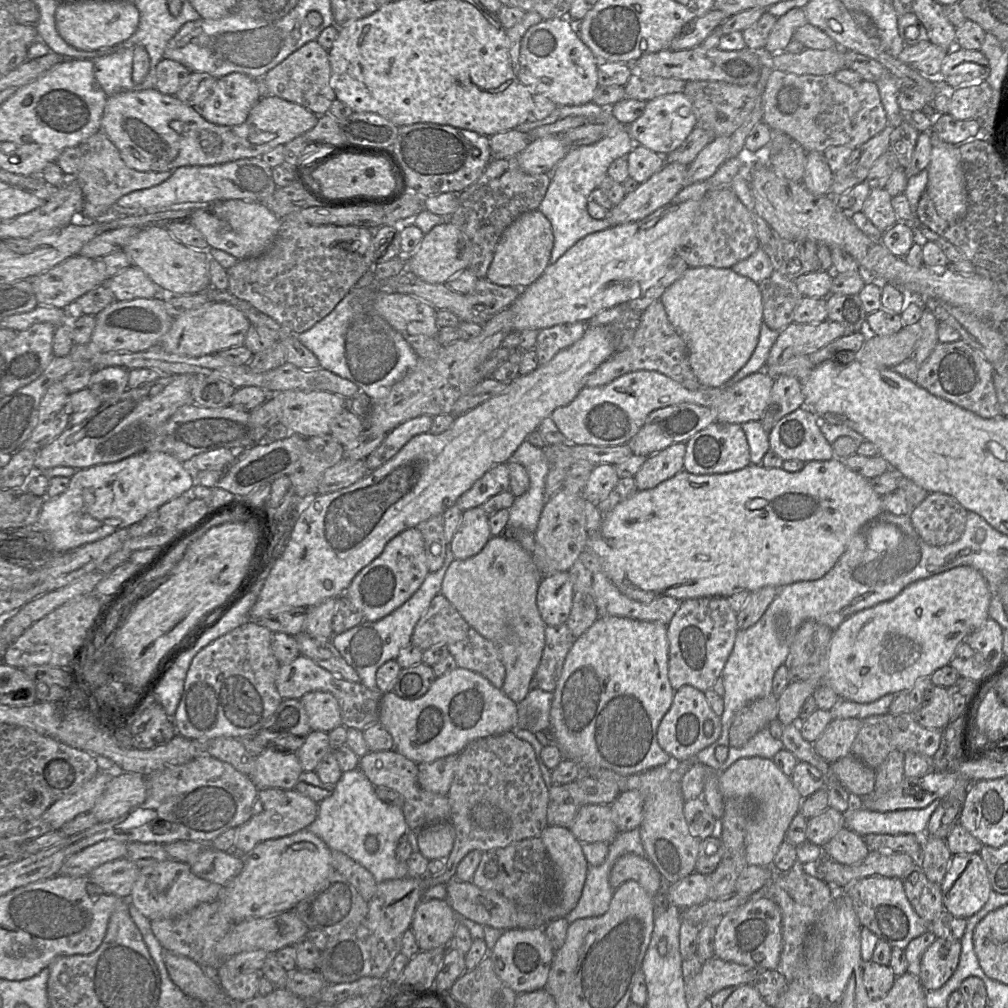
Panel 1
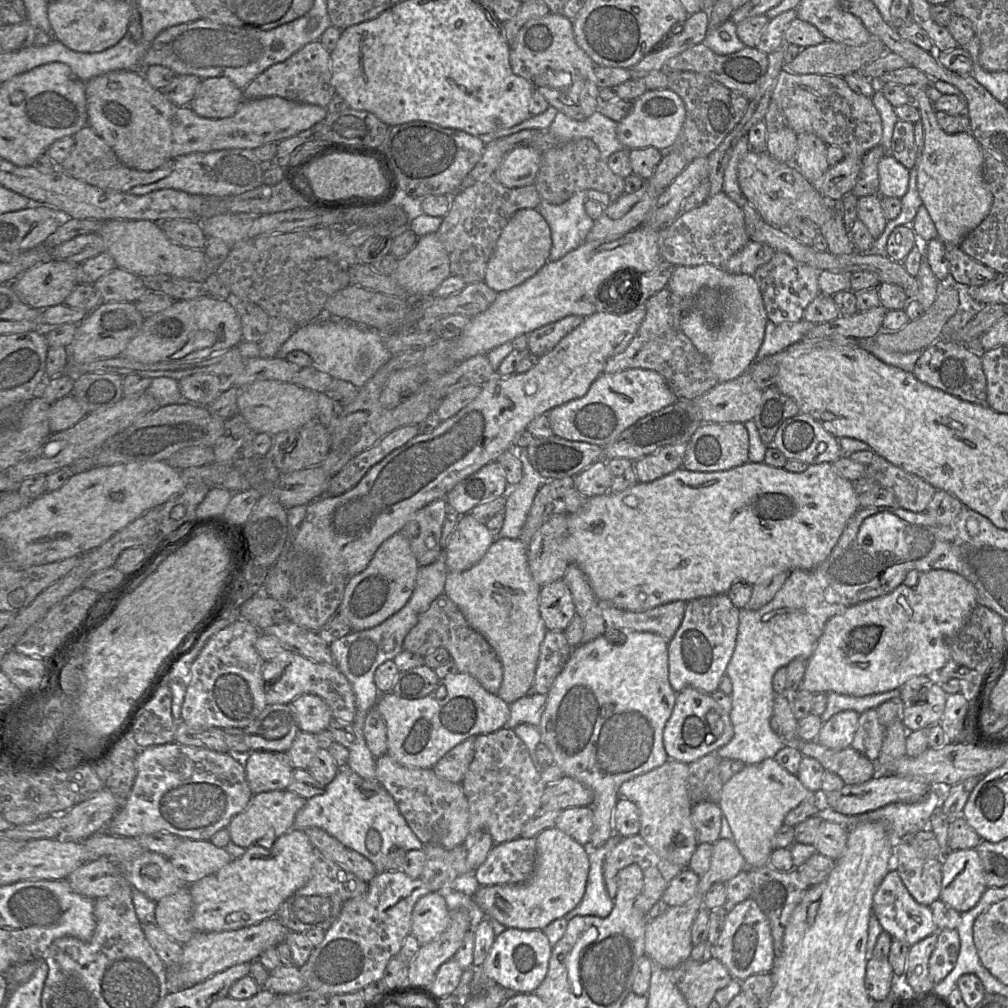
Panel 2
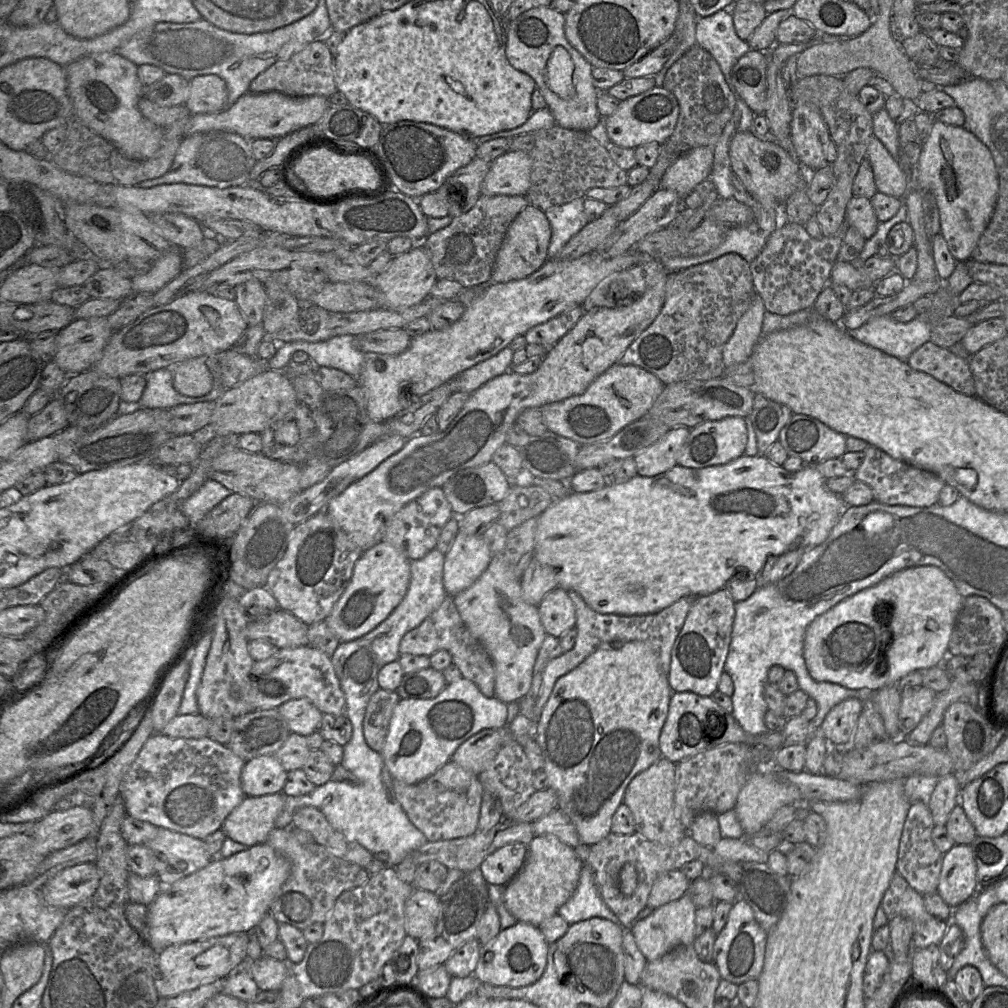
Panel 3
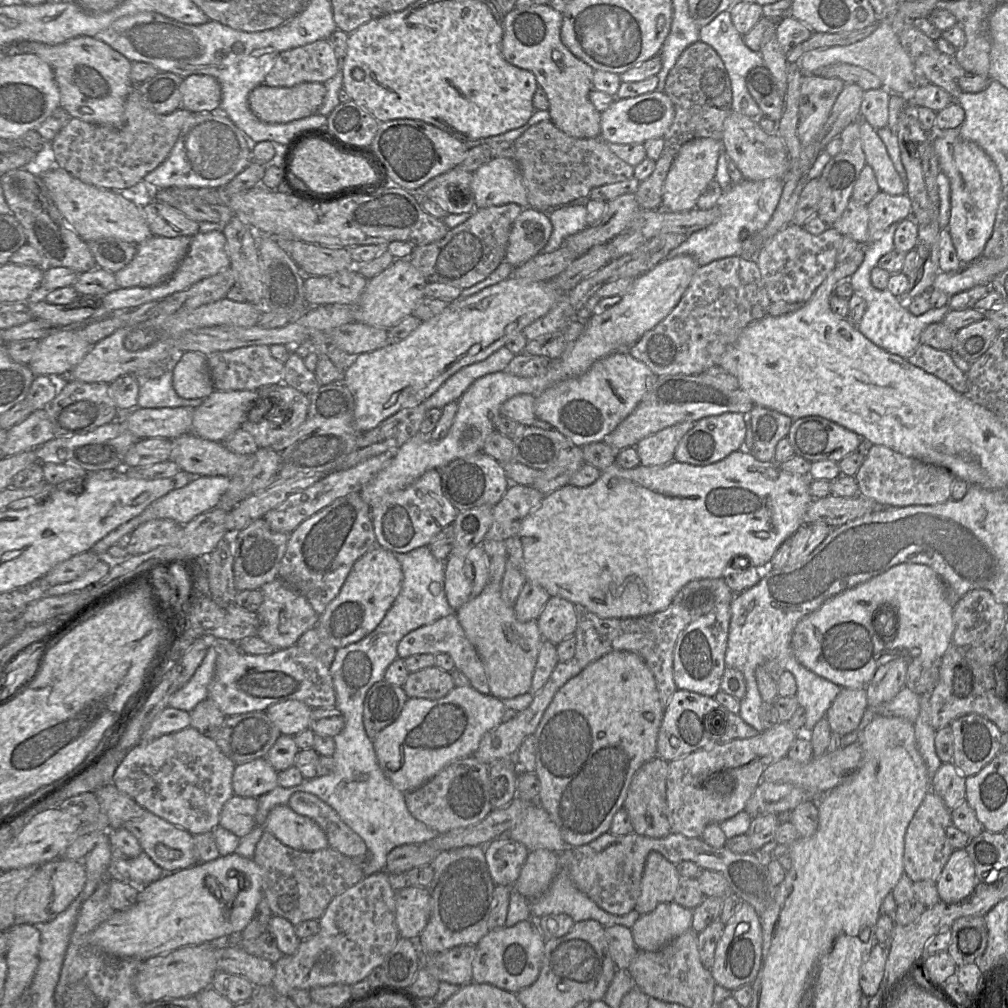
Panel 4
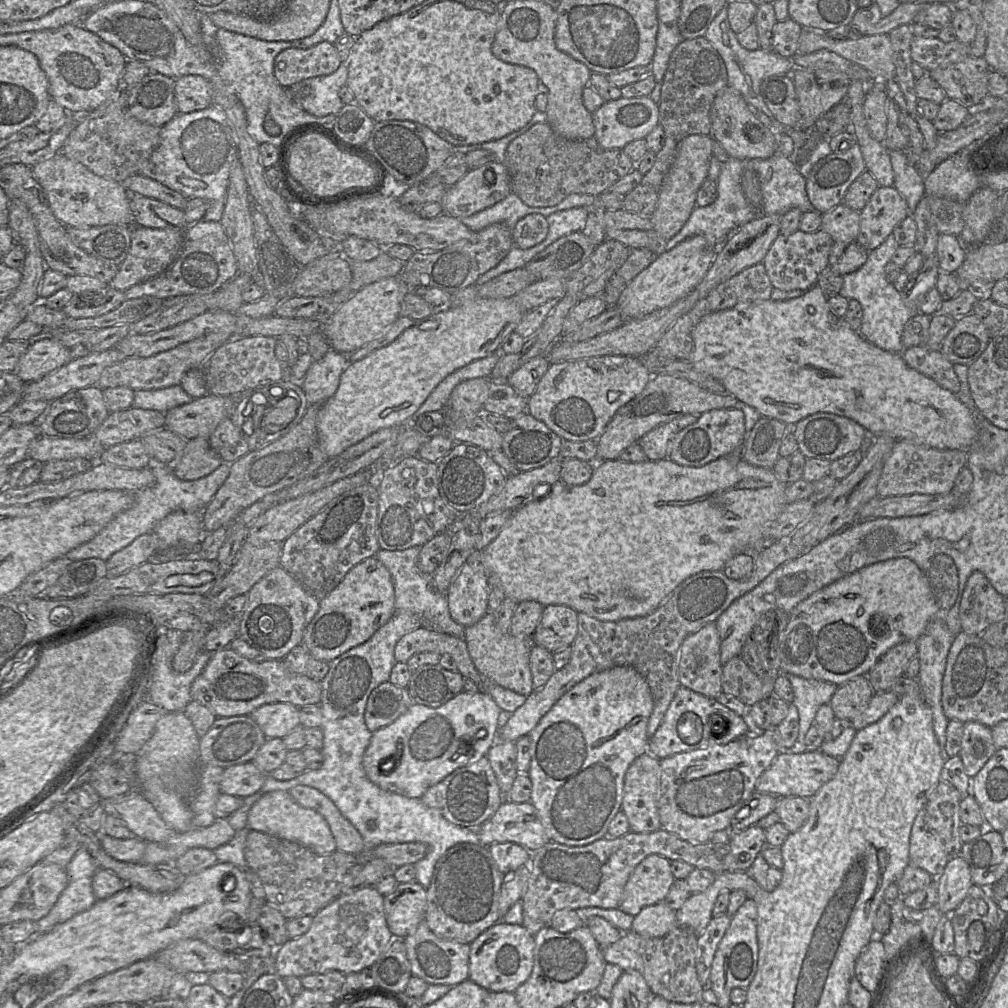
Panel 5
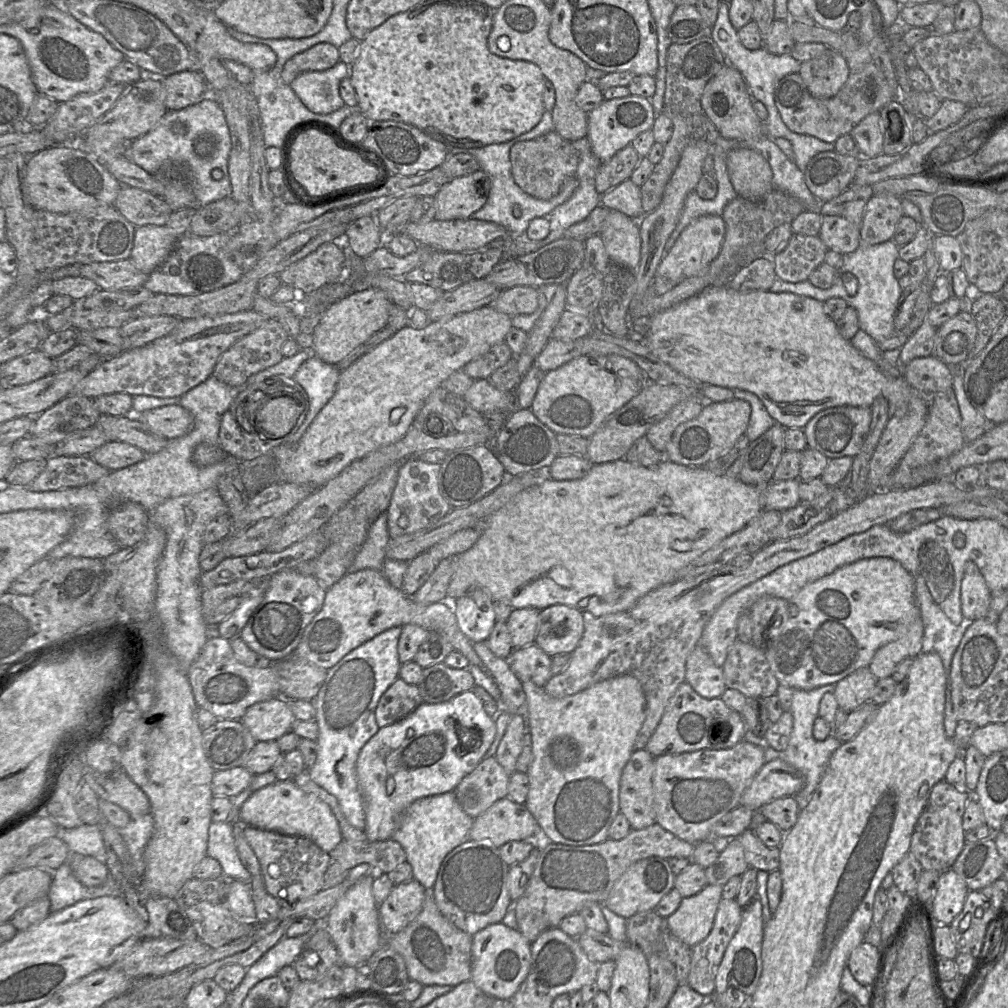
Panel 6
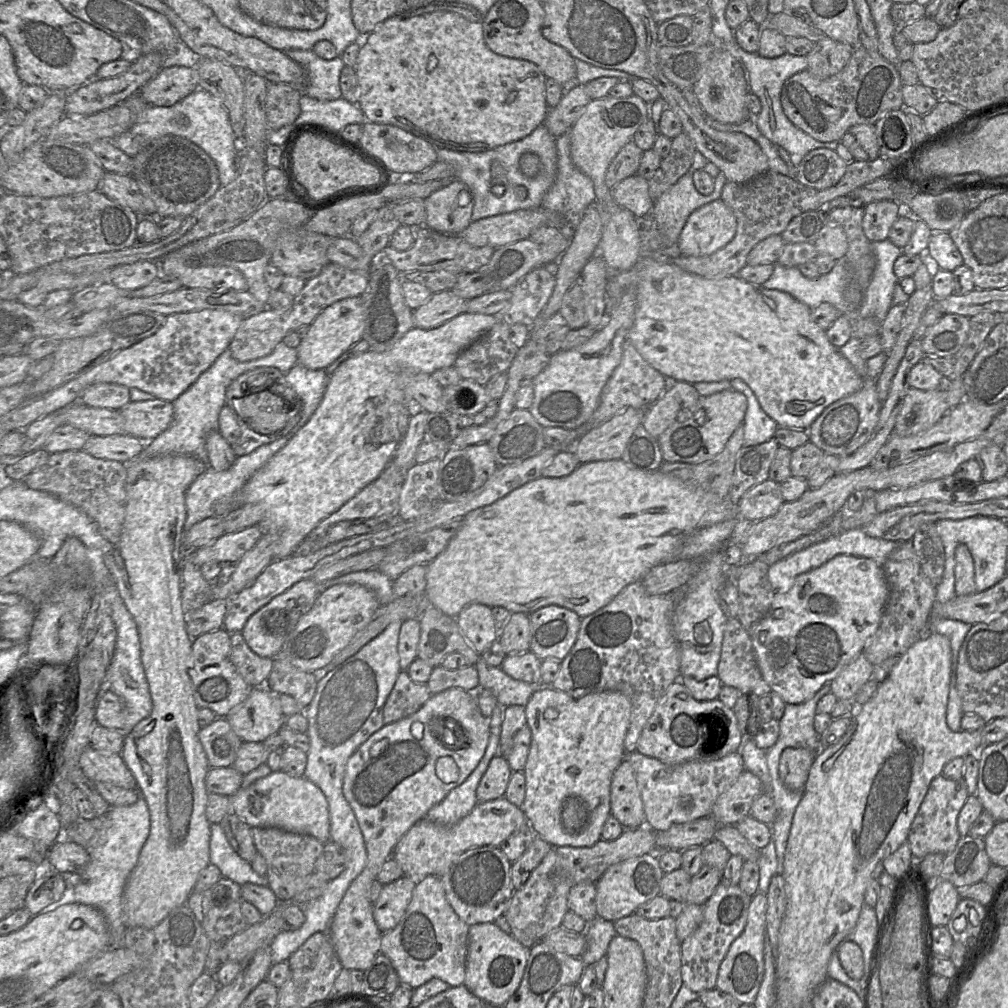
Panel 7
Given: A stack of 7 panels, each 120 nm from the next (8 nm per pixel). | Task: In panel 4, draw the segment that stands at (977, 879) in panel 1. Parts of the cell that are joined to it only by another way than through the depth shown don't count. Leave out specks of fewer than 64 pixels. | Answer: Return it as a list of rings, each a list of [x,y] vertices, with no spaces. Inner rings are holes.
[[[965,849],[954,850],[938,879],[936,888],[941,901],[958,903],[972,894],[978,884],[974,864]]]

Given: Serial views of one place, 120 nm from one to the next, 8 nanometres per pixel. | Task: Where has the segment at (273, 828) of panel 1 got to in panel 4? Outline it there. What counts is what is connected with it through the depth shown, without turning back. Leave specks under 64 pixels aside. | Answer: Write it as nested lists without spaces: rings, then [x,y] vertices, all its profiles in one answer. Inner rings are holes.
[[[233,795],[222,807],[219,826],[242,838],[256,826],[257,810],[257,798]]]

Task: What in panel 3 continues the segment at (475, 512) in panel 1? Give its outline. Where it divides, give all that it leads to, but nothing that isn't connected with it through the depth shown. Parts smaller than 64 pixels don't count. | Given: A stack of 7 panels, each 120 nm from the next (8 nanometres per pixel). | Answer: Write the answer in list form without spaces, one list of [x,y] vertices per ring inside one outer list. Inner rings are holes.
[[[459,531],[445,554],[443,583],[452,597],[472,586],[487,569],[492,553],[482,536]]]

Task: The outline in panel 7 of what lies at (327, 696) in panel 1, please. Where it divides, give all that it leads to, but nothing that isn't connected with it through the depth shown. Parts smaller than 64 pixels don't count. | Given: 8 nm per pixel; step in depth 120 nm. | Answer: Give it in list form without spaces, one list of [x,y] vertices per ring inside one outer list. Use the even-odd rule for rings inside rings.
[[[252,687],[247,698],[225,718],[243,742],[260,743],[278,733],[286,719],[266,687]]]

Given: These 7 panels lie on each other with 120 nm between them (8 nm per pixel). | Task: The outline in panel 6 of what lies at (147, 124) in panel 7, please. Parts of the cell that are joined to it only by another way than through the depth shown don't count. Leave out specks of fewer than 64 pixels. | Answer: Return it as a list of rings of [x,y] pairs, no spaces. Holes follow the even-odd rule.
[[[208,95],[205,98],[203,98],[201,101],[199,101],[198,103],[190,105],[181,110],[175,110],[175,111],[167,110],[166,113],[163,115],[163,117],[160,119],[160,121],[150,131],[132,140],[129,143],[127,147],[127,157],[131,161],[133,161],[135,164],[142,167],[143,169],[145,169],[147,172],[151,173],[158,179],[165,179],[166,171],[168,171],[168,169],[176,171],[177,174],[183,171],[196,197],[197,206],[203,206],[213,201],[222,199],[226,196],[230,196],[231,194],[232,187],[231,187],[231,181],[230,181],[229,172],[228,172],[228,161],[229,161],[230,150],[231,150],[231,138],[230,138],[229,128],[224,116],[224,112],[219,106],[219,104],[213,99],[213,97]]]

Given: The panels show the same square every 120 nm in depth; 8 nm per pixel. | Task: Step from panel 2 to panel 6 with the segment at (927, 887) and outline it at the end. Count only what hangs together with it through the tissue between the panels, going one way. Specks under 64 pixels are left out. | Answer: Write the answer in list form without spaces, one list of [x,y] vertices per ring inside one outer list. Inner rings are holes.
[[[945,779],[933,786],[928,802],[914,826],[909,850],[923,870],[943,872],[952,867],[966,843],[962,817],[970,795],[966,789],[957,788]]]

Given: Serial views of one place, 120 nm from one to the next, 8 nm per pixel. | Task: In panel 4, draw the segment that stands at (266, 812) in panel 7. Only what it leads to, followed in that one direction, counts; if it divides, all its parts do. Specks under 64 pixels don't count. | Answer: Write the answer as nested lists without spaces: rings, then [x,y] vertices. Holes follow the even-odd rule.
[[[289,805],[274,807],[263,827],[283,844],[296,850],[317,851],[329,847],[322,828],[309,817],[294,812]]]

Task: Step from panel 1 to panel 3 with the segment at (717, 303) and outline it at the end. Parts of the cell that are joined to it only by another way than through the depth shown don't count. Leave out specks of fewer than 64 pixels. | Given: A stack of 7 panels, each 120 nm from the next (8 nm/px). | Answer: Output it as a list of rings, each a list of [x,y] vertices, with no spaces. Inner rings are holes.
[[[756,292],[748,309],[738,320],[733,334],[723,347],[722,360],[725,367],[743,363],[750,358],[762,337],[765,312],[764,302]]]

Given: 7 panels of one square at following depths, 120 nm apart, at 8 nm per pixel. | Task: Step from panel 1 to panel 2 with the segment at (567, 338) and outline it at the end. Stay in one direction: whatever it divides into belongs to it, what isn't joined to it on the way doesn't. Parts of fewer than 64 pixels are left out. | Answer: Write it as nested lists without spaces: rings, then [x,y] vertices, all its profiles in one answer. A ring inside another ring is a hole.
[[[569,315],[528,334],[528,350],[537,357],[551,351],[559,341],[583,322],[584,317]]]

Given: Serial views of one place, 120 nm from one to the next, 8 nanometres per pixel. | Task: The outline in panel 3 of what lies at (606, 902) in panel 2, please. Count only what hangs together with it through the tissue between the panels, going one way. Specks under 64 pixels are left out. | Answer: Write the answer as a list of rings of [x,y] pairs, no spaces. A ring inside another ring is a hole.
[[[580,843],[574,850],[584,866],[576,890],[570,899],[558,909],[557,915],[569,925],[590,918],[601,918],[619,923],[617,916],[600,896],[591,869],[585,865],[590,854],[590,846]]]

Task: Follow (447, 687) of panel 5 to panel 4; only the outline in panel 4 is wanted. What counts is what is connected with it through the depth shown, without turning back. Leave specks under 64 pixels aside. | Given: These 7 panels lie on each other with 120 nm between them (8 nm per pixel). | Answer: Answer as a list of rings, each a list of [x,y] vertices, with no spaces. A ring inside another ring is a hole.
[[[432,666],[409,673],[402,688],[409,698],[436,700],[446,696],[454,687],[450,672]]]

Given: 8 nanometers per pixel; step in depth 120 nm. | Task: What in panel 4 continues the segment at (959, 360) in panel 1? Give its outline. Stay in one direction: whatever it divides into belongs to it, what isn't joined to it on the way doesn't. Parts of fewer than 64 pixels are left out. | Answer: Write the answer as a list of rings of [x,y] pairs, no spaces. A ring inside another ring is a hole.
[[[921,344],[907,361],[943,380],[958,393],[966,394],[967,375],[955,365],[948,351]]]

